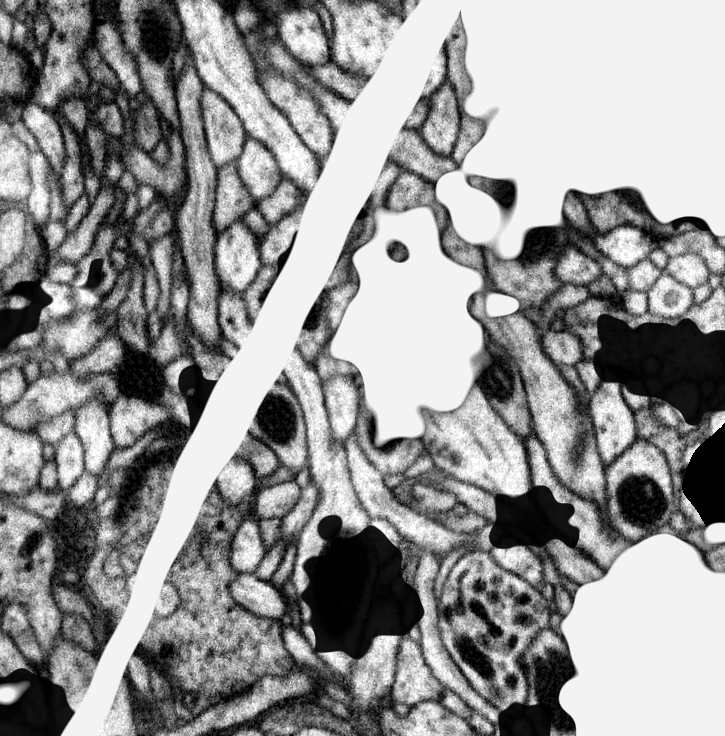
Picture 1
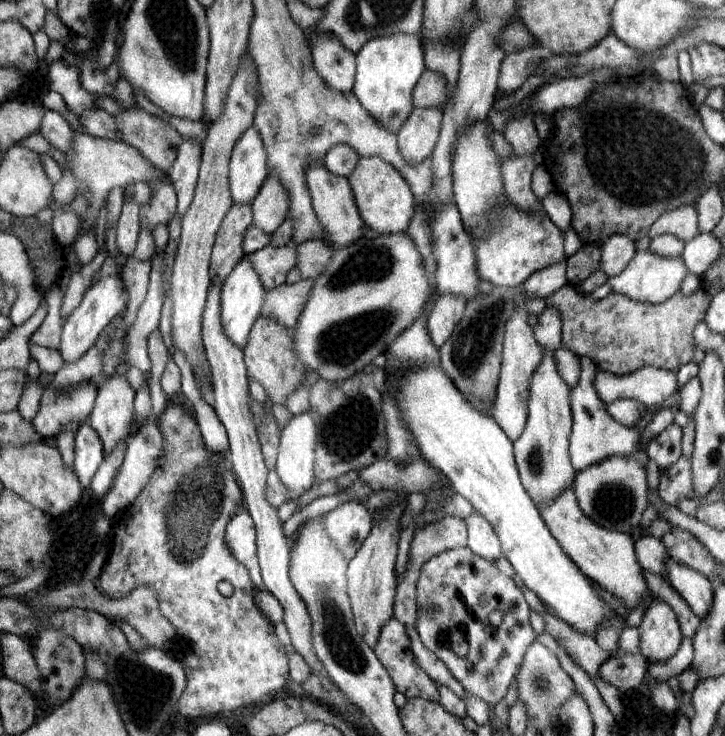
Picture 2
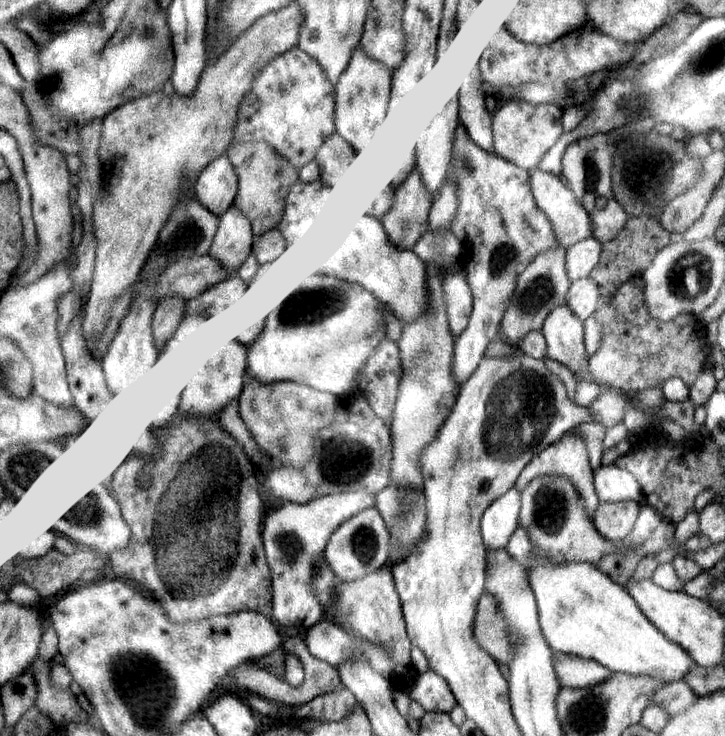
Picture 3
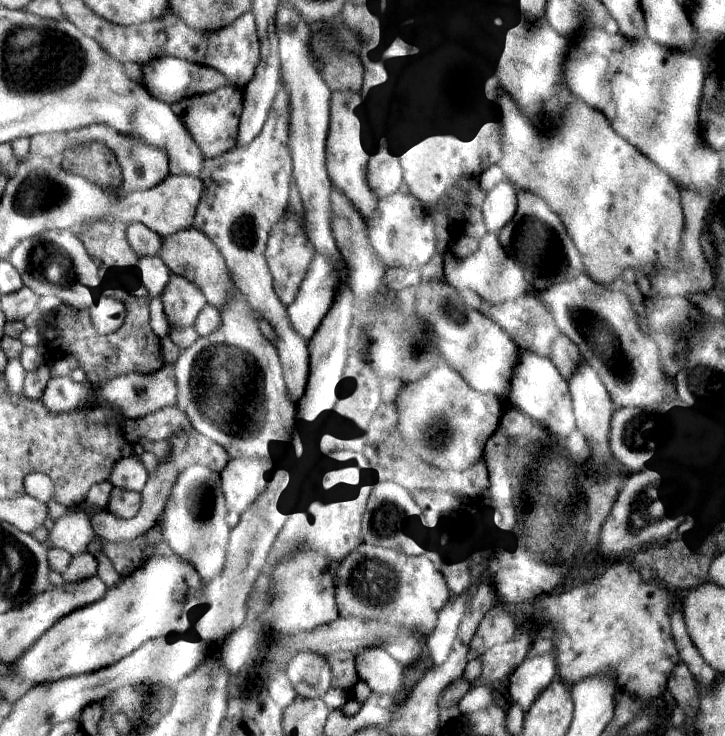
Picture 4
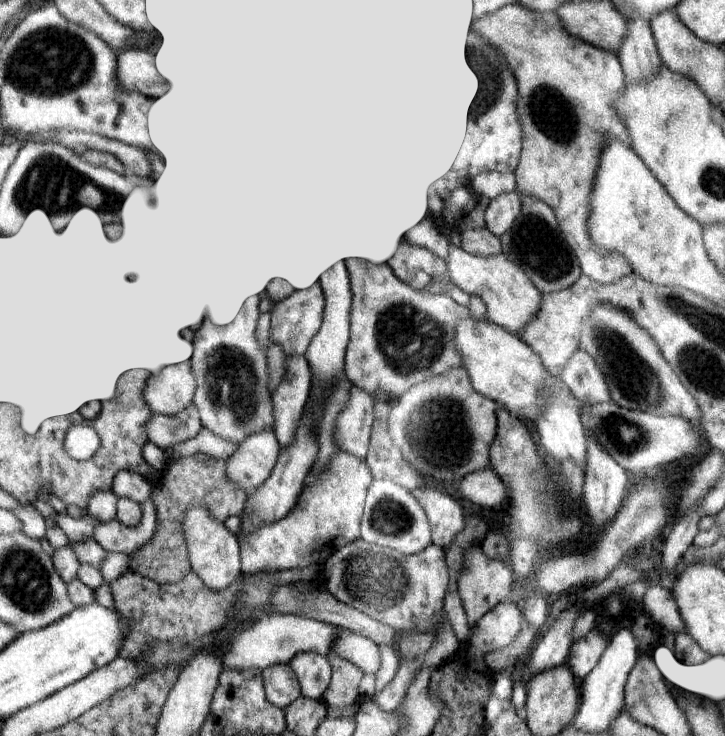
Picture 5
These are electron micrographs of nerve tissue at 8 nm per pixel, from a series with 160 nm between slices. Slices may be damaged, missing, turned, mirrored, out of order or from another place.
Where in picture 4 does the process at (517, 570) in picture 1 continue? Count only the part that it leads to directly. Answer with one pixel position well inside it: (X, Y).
(242, 480)

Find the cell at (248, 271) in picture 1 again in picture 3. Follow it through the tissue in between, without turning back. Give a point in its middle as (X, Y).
(219, 370)

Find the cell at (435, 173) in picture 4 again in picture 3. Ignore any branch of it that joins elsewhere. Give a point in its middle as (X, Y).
(292, 106)

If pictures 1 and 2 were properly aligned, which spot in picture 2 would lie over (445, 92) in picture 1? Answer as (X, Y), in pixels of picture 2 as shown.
(429, 84)

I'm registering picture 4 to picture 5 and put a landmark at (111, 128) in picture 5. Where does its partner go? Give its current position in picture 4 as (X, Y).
(111, 128)

